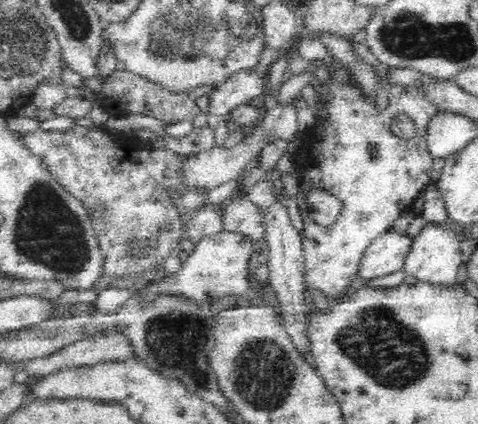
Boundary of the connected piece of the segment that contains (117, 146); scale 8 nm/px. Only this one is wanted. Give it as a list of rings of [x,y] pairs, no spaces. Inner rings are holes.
[[[74,125],[69,129],[63,130],[43,130],[36,129],[31,134],[21,137],[24,141],[24,146],[30,153],[44,161],[48,170],[53,174],[53,177],[78,200],[83,202],[83,205],[90,211],[90,208],[98,208],[105,206],[107,213],[105,214],[106,224],[103,227],[97,227],[98,241],[102,246],[102,251],[106,253],[105,273],[101,276],[101,281],[98,281],[98,286],[94,286],[94,291],[99,293],[102,290],[109,289],[110,286],[121,277],[140,275],[137,281],[138,285],[148,283],[153,280],[157,272],[162,269],[160,263],[173,252],[182,250],[181,242],[185,238],[183,231],[184,223],[181,219],[181,214],[177,204],[172,201],[170,190],[175,189],[181,197],[182,204],[192,213],[202,204],[204,204],[207,194],[198,193],[196,189],[182,191],[182,157],[178,153],[166,150],[156,150],[154,145],[148,140],[140,140],[137,136],[126,136],[116,134],[113,137],[113,132],[105,129],[100,130],[97,127],[87,127],[83,125]],[[172,223],[172,230],[161,234],[163,228]],[[148,245],[148,258],[135,260],[135,256],[131,256],[133,252],[129,252],[131,246]]]

